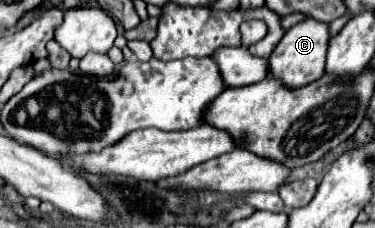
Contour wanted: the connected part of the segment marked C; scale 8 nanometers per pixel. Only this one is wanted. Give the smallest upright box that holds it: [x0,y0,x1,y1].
[269,19,329,87]

